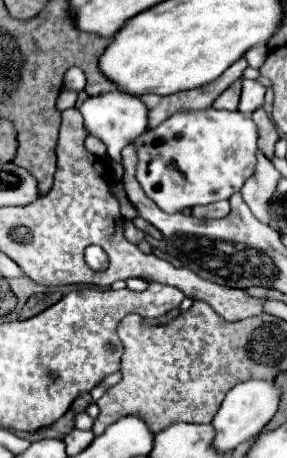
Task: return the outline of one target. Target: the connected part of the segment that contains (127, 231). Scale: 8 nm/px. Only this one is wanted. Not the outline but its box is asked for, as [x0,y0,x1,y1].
[124,220,145,244]

